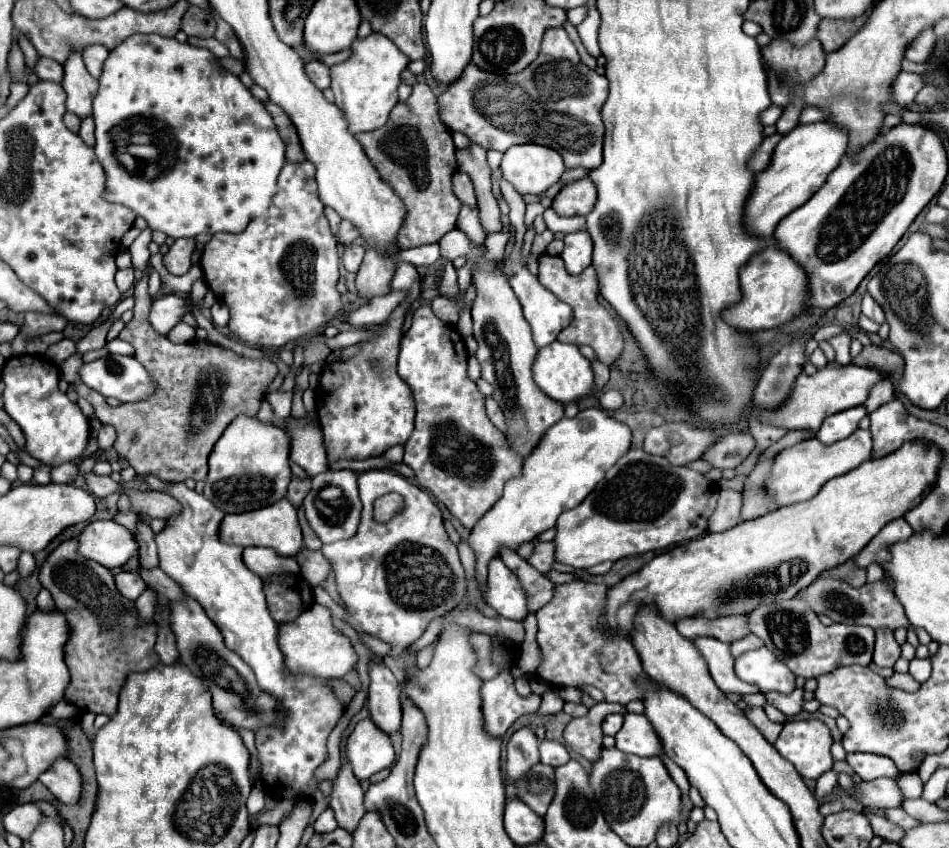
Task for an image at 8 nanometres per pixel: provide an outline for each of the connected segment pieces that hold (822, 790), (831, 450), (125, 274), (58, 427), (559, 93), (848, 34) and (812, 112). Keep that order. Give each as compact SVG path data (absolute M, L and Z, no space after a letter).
M829 771L827 775L821 775L821 779L817 779L817 787L815 787L815 797L821 803L823 797L829 795L829 791L837 785L837 773Z
M857 429L847 439L829 446L820 445L820 441L816 437L808 439L798 443L795 447L783 449L781 453L777 453L773 457L773 467L771 467L769 479L765 483L765 487L767 487L765 491L777 507L787 507L797 501L807 501L815 493L819 493L819 489L825 485L825 481L859 467L869 457L871 457L871 433L863 431L863 429Z
M129 267L129 269L119 269L117 273L115 273L115 283L117 283L117 287L121 289L121 293L127 293L131 287L133 287L133 283L135 283L135 271L133 271L133 267Z
M15 355L7 359L3 371L1 371L1 381L5 383L3 389L3 401L5 401L5 411L11 415L11 419L21 427L25 433L25 451L39 459L45 465L61 465L67 461L79 461L83 457L87 445L89 445L89 419L81 413L77 403L71 403L71 399L59 389L59 369L51 361L47 361L41 355Z
M557 27L557 29L545 31L539 57L519 73L499 75L491 71L481 71L475 63L469 63L463 69L463 75L455 79L437 97L437 111L443 123L451 131L465 133L471 141L483 145L485 149L507 151L511 145L537 143L537 145L555 149L563 157L567 169L583 167L587 171L593 171L601 165L601 147L603 147L603 133L605 133L601 107L607 99L607 93L609 93L607 77L585 67L577 55L575 45L565 35L565 29Z
M865 17L855 19L855 23L847 23L843 19L823 19L817 29L817 39L823 45L823 51L829 53L843 47L863 27L863 23Z
M805 107L805 109L801 111L801 119L799 119L799 123L803 125L803 123L821 121L821 119L825 119L825 113L823 113L823 111L819 111L819 109L815 109L815 107Z

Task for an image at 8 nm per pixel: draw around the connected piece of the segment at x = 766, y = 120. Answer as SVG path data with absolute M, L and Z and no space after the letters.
M767 107L763 113L761 113L761 117L759 117L759 121L761 121L761 125L775 125L775 121L781 117L781 107Z

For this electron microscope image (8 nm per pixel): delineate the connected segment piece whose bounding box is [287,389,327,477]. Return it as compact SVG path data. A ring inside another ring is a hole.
M307 389L303 393L305 403L305 417L303 419L289 419L287 431L291 435L291 461L303 467L311 477L327 471L327 455L323 445L323 431L313 419L315 399L313 391Z

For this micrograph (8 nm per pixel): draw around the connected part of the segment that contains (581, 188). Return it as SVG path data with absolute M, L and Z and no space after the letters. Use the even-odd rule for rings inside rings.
M583 177L579 181L567 183L559 195L553 199L551 209L561 217L573 217L573 215L589 215L595 207L597 191L589 177Z

